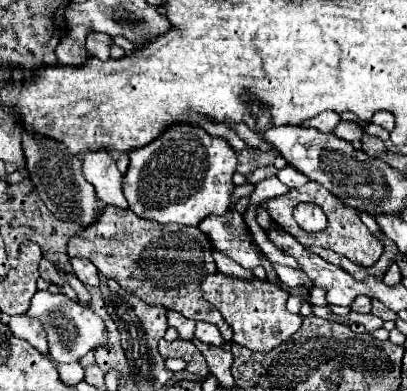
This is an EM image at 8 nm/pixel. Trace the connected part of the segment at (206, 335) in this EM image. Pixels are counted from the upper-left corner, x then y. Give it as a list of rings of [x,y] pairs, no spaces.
[[[196,322],[196,332],[194,336],[210,346],[222,346],[224,344],[224,338],[220,336],[218,328],[214,324],[208,324],[208,322]]]

